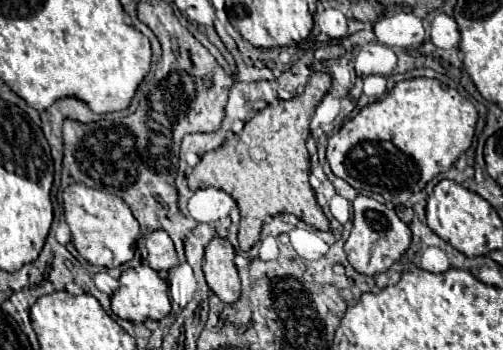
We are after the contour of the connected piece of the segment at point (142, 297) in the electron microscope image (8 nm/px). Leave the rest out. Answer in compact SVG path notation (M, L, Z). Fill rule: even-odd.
M145 264L129 268L121 274L119 284L119 290L111 296L111 310L119 318L145 322L161 320L171 312L167 282L153 268Z

